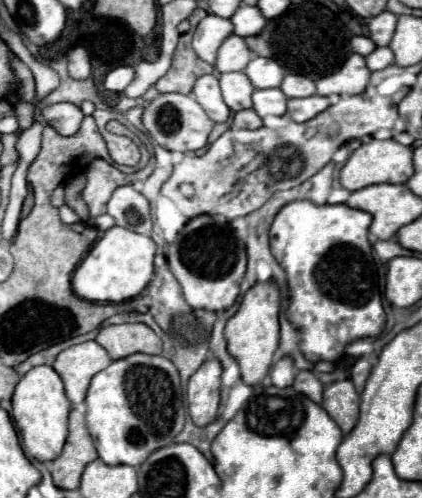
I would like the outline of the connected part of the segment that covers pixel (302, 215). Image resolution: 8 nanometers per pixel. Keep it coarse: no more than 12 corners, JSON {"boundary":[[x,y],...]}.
{"boundary":[[285,205],[271,253],[303,355],[337,361],[385,311],[373,215]]}

